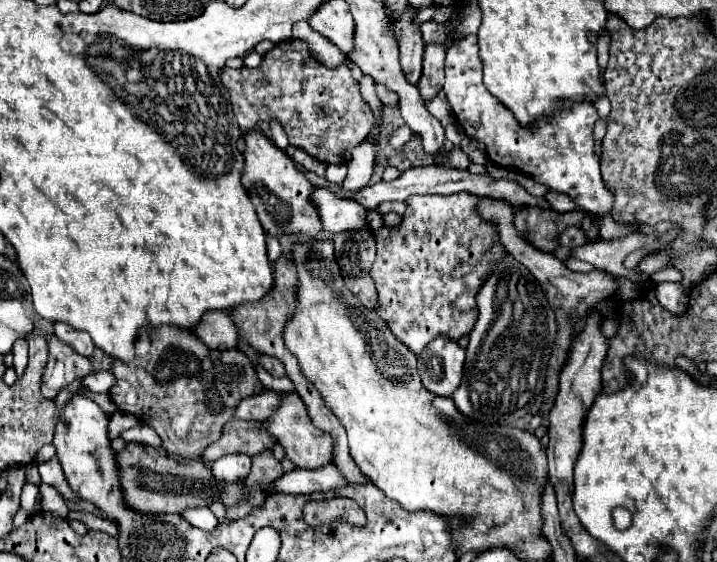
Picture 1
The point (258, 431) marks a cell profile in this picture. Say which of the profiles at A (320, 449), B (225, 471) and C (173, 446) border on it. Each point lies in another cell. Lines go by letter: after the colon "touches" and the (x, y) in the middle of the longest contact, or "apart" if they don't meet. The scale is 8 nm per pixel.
A: touches (269, 432)
B: touches (231, 454)
C: touches (217, 439)

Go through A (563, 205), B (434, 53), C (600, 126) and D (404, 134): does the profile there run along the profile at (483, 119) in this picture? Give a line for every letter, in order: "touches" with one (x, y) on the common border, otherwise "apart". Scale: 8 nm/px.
A: touches (567, 196)
B: touches (444, 69)
C: touches (594, 140)
D: apart

